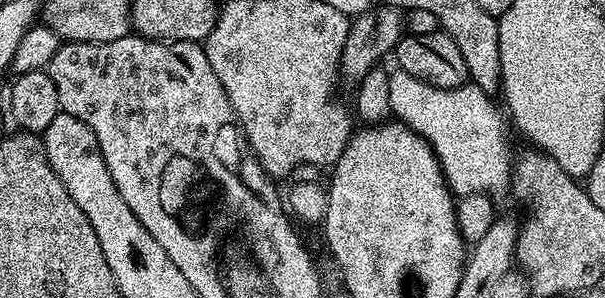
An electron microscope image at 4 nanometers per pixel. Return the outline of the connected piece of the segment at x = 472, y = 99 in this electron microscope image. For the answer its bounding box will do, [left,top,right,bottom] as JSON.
[390,73,512,198]

